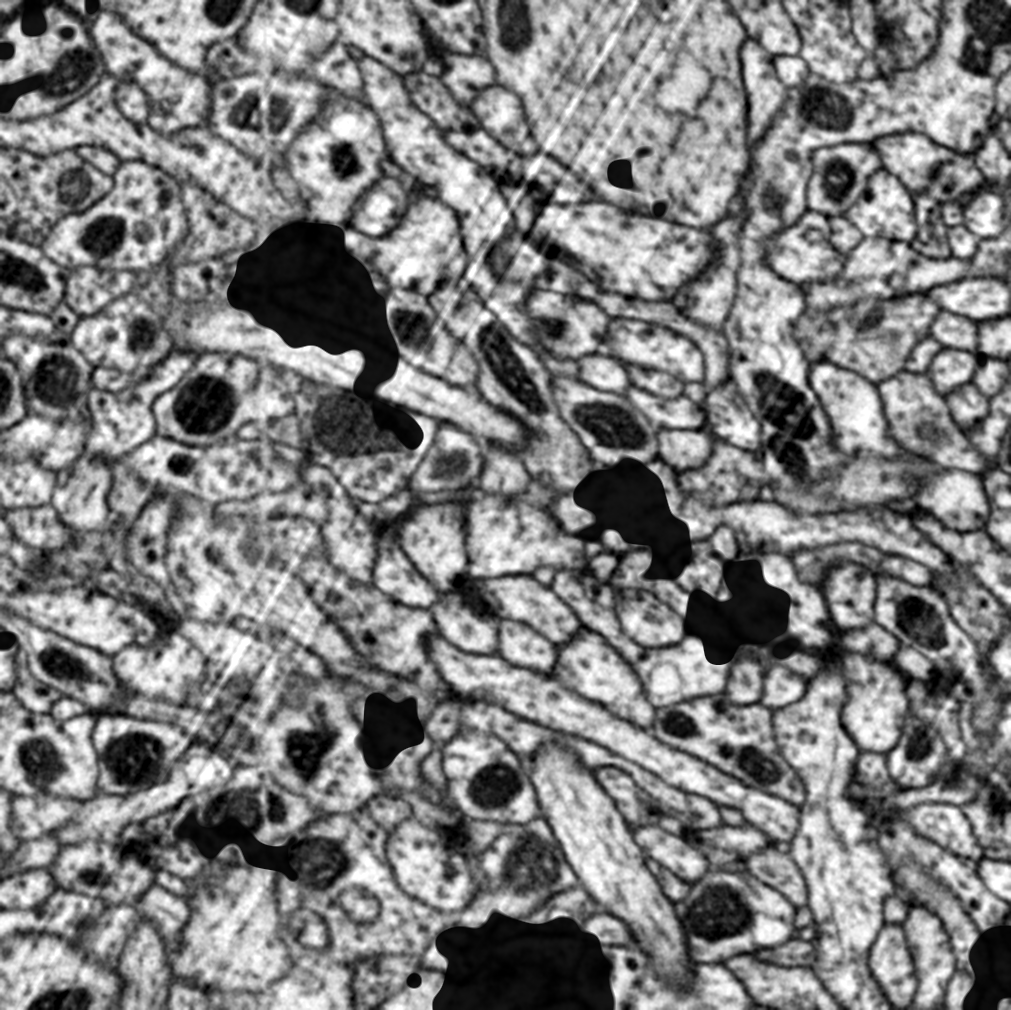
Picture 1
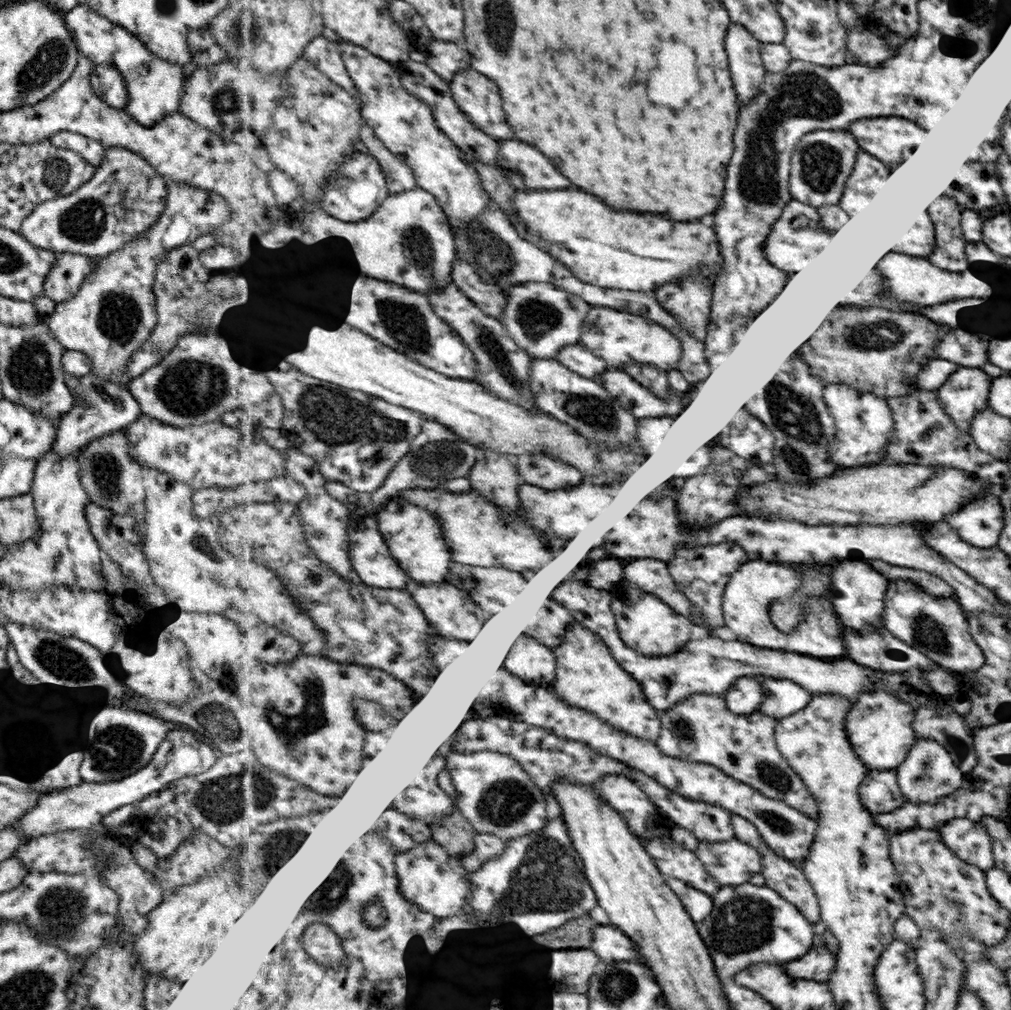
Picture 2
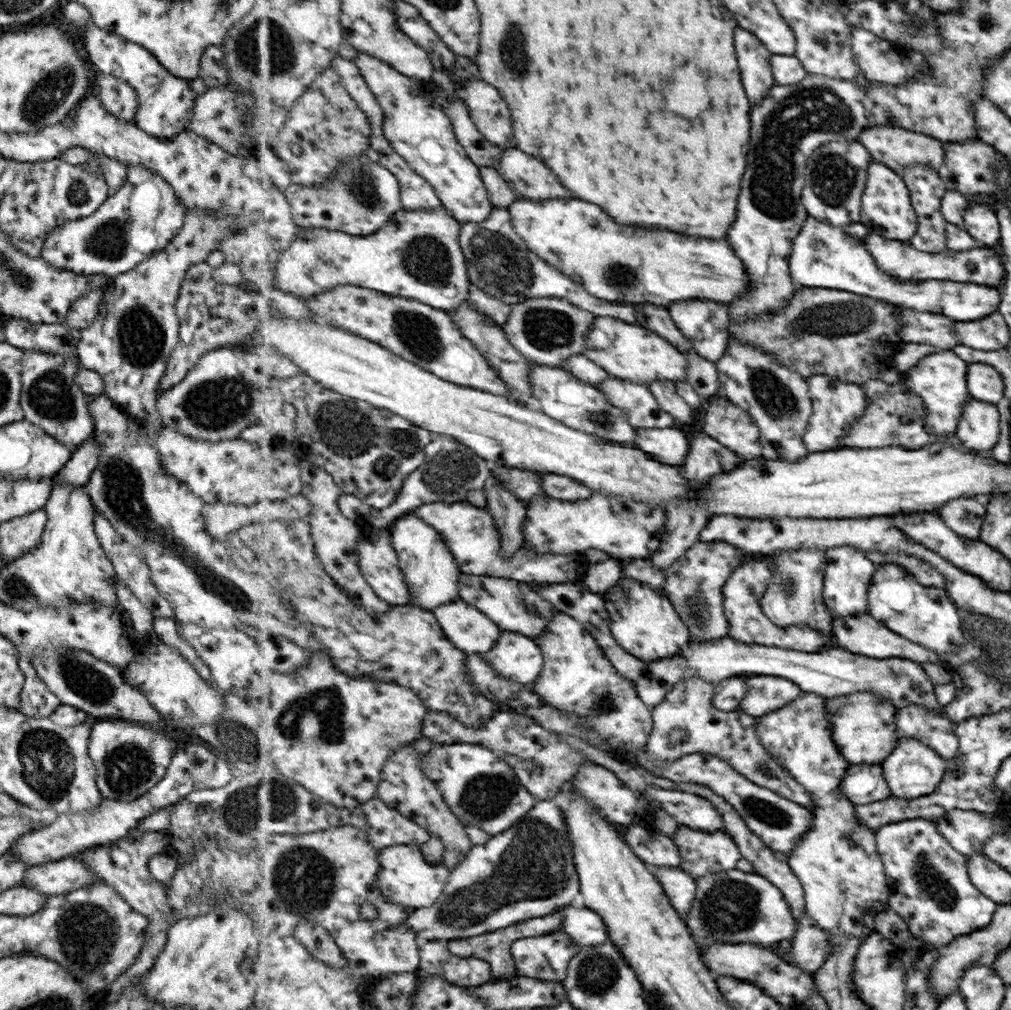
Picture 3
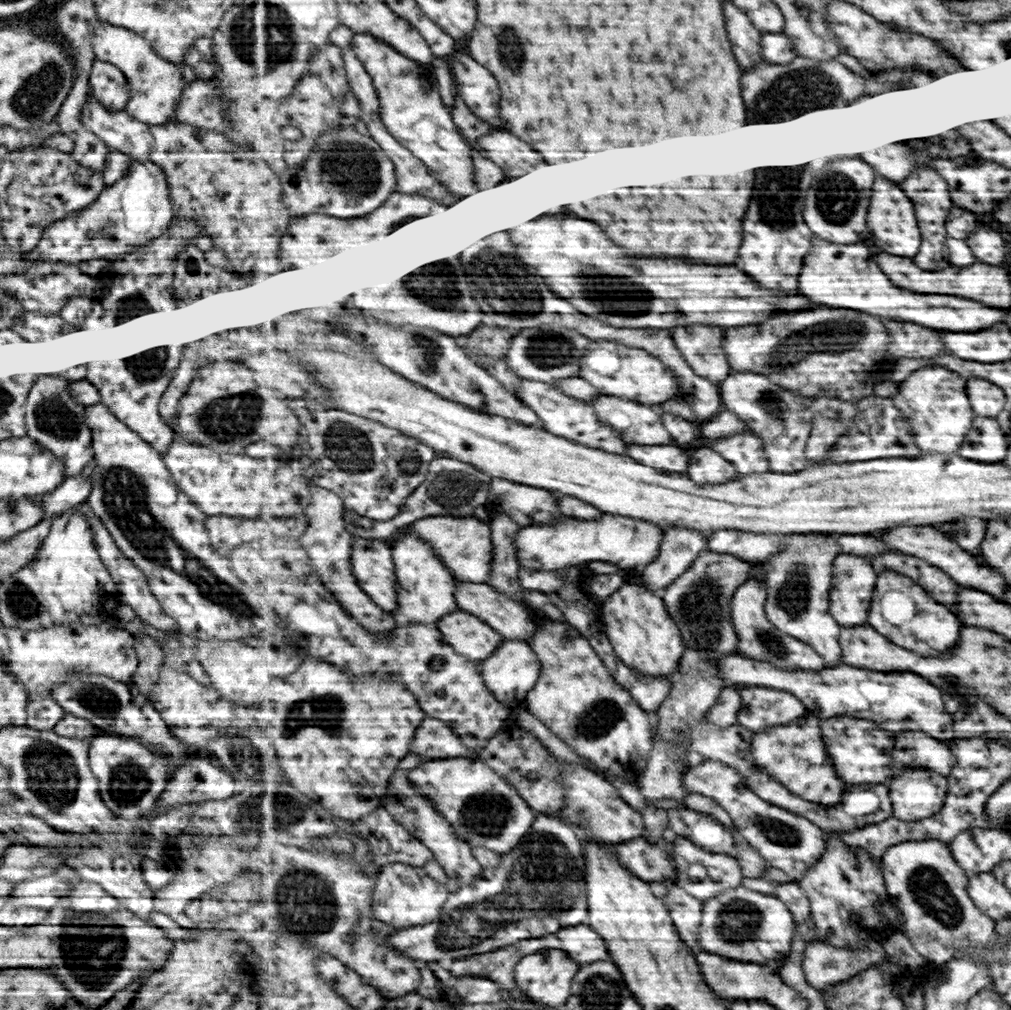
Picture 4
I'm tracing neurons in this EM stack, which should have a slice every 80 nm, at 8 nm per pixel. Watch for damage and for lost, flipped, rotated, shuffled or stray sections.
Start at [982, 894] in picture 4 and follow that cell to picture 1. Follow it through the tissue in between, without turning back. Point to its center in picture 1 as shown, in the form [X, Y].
[1004, 881]

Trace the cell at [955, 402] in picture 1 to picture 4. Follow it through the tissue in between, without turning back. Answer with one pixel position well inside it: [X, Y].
[984, 442]

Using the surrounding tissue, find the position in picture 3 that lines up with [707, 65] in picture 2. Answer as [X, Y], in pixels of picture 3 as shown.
[719, 76]

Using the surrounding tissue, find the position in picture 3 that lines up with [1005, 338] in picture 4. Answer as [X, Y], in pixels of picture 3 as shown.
[1001, 324]

